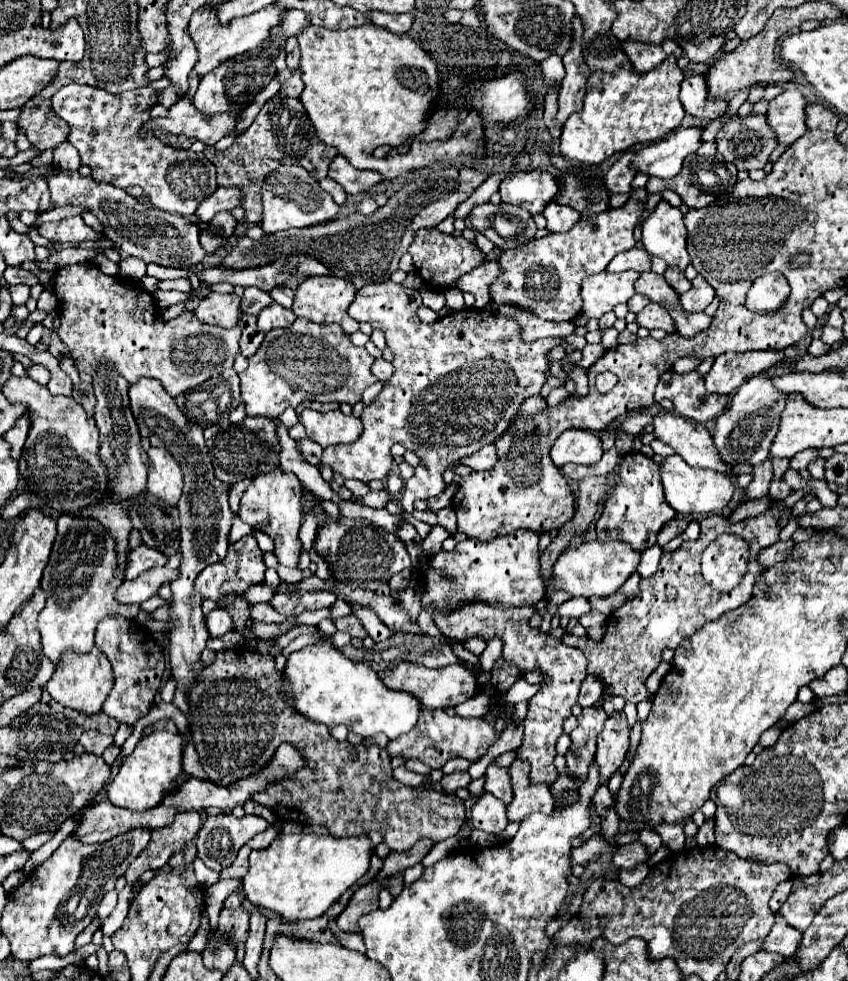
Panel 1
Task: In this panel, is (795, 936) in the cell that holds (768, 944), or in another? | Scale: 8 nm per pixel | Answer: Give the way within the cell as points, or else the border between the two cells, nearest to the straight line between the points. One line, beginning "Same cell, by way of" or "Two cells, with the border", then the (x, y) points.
Same cell, by way of (782, 946)

